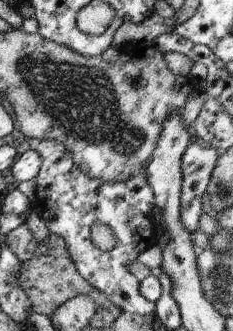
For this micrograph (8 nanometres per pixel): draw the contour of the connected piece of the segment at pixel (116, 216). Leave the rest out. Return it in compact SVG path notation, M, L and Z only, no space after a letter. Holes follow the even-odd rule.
M34 141L27 144L41 157L41 169L34 182L36 183L36 194L33 201L34 209L39 217L47 225L51 235L54 233L57 237L63 237L63 241L67 244L69 257L73 261L73 265L77 268L83 279L105 293L107 299L111 301L115 307L119 307L122 312L131 314L145 315L154 313L156 303L148 301L141 295L139 290L140 280L129 271L129 265L138 261L138 256L146 249L151 248L156 243L157 223L152 217L152 211L155 205L155 195L151 191L151 187L147 185L145 168L141 170L139 175L127 179L127 181L117 181L117 183L107 183L101 179L91 179L87 177L75 163L73 163L70 152L63 145L55 143L55 141ZM101 225L105 225L113 231L113 237L117 241L117 245L111 251L101 251L93 245L91 241L91 229L99 229Z

